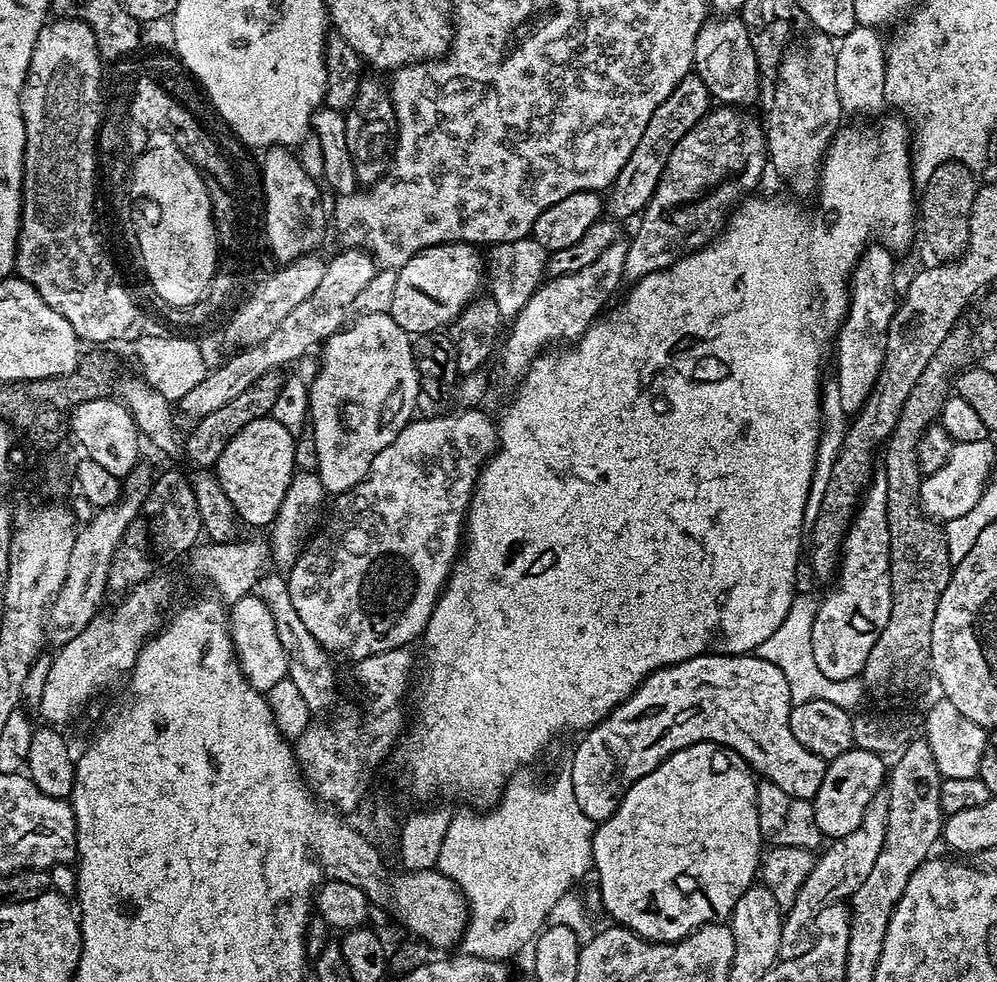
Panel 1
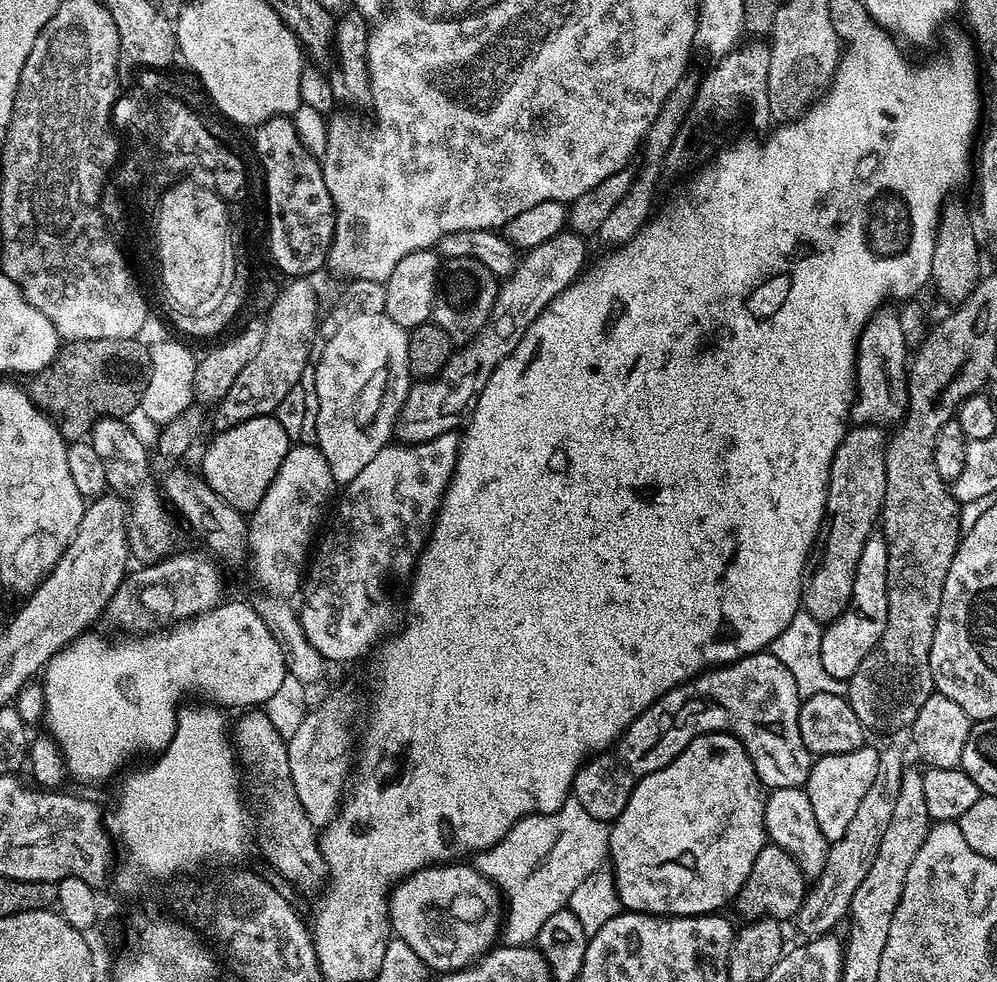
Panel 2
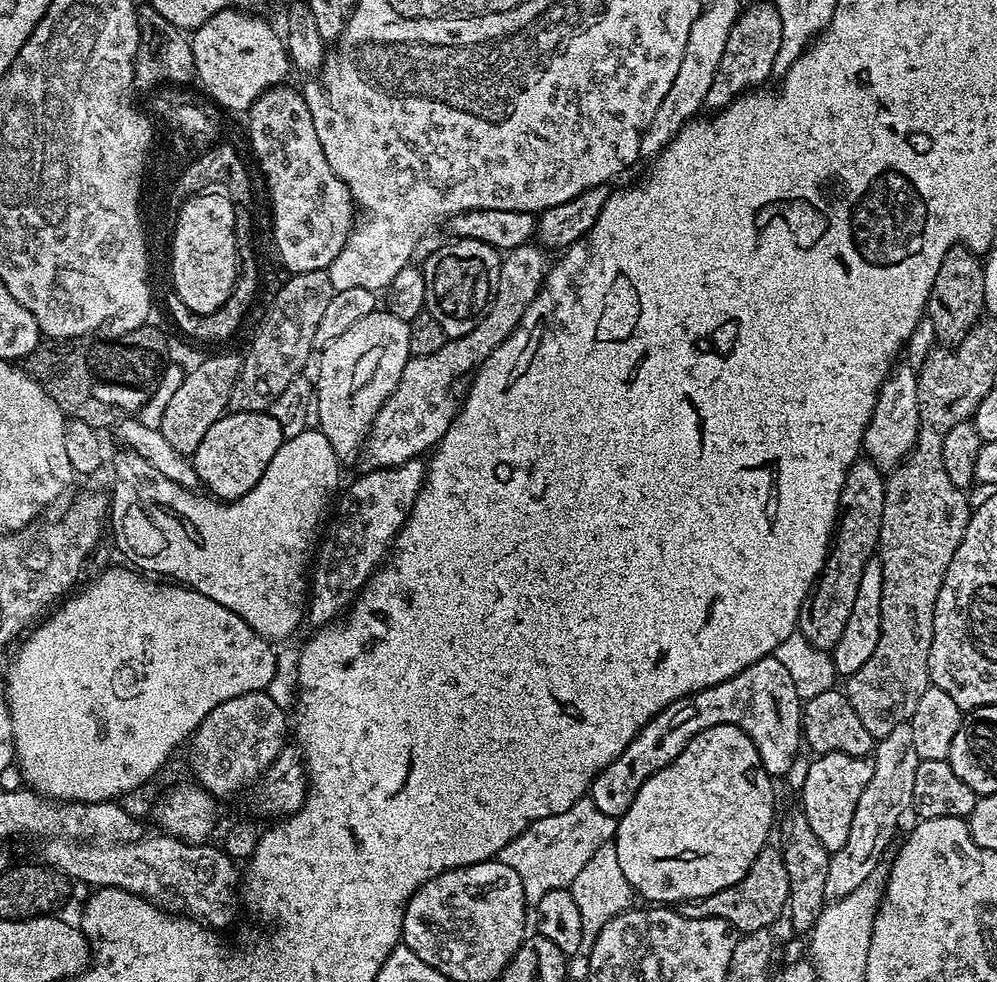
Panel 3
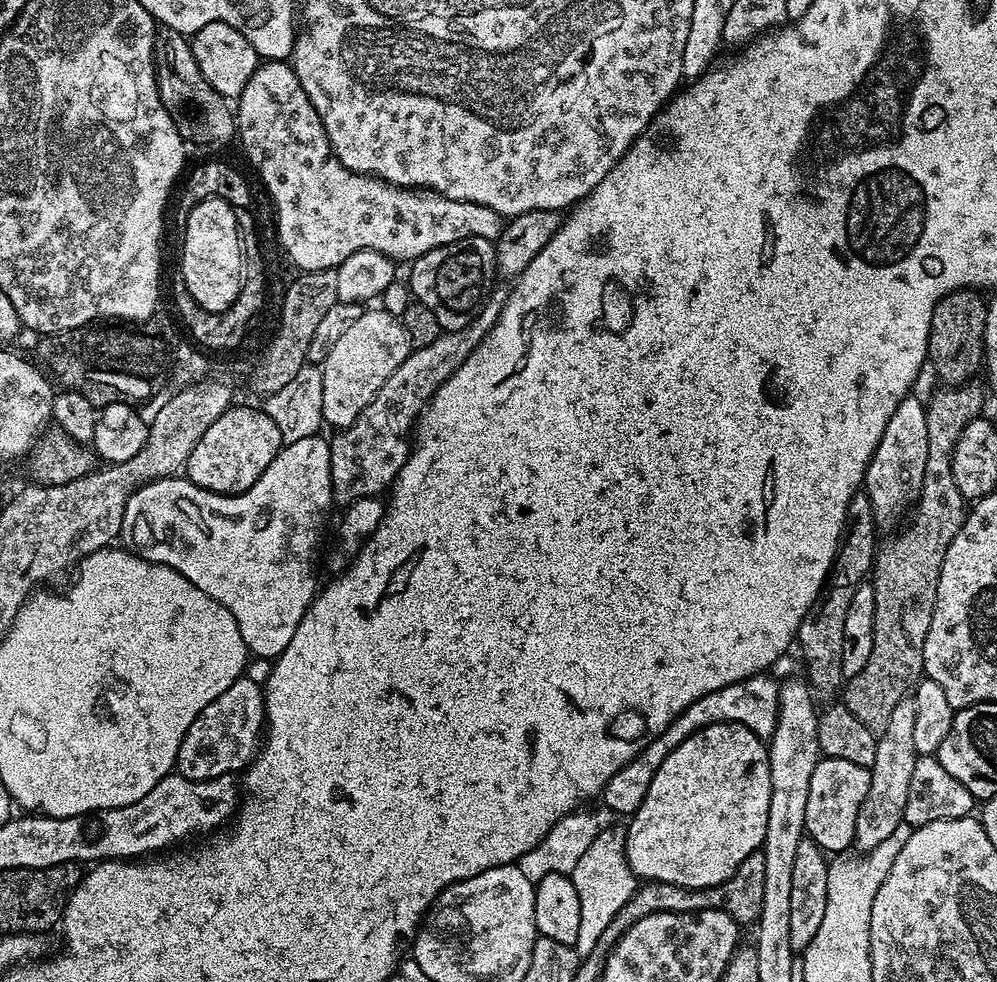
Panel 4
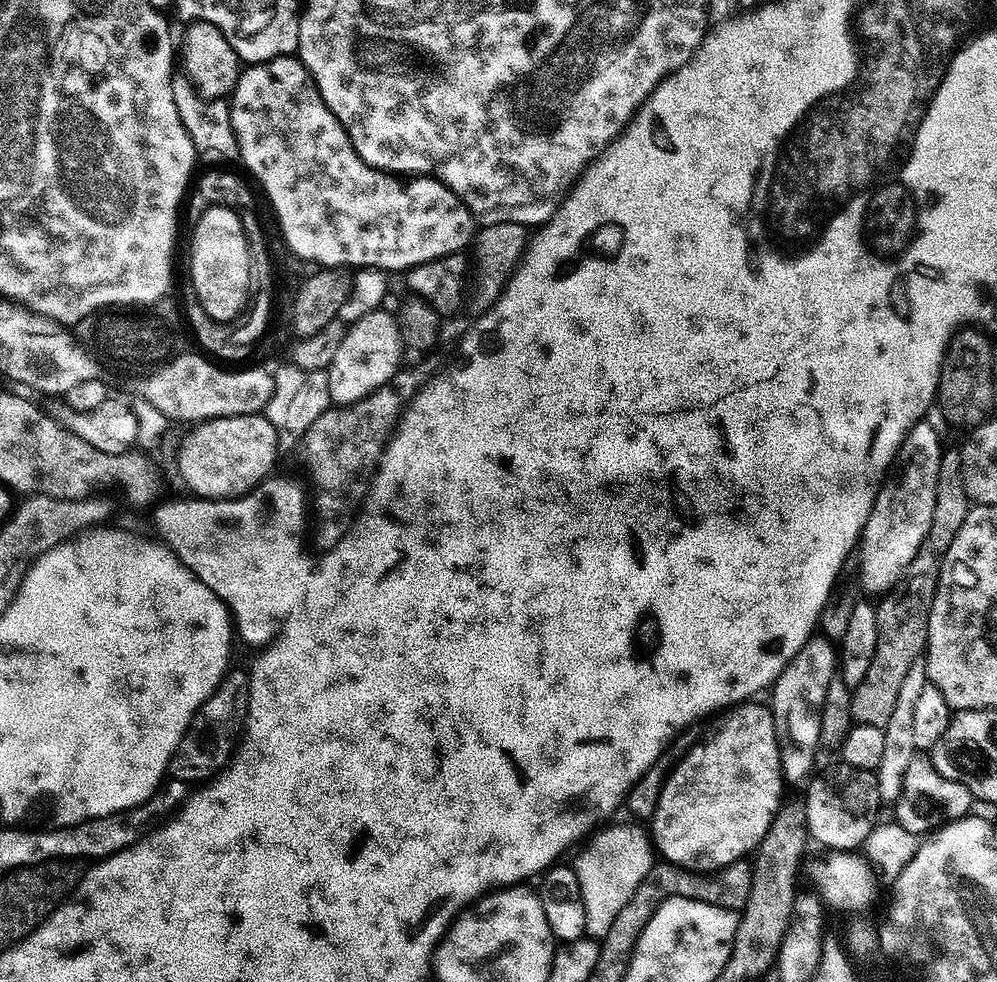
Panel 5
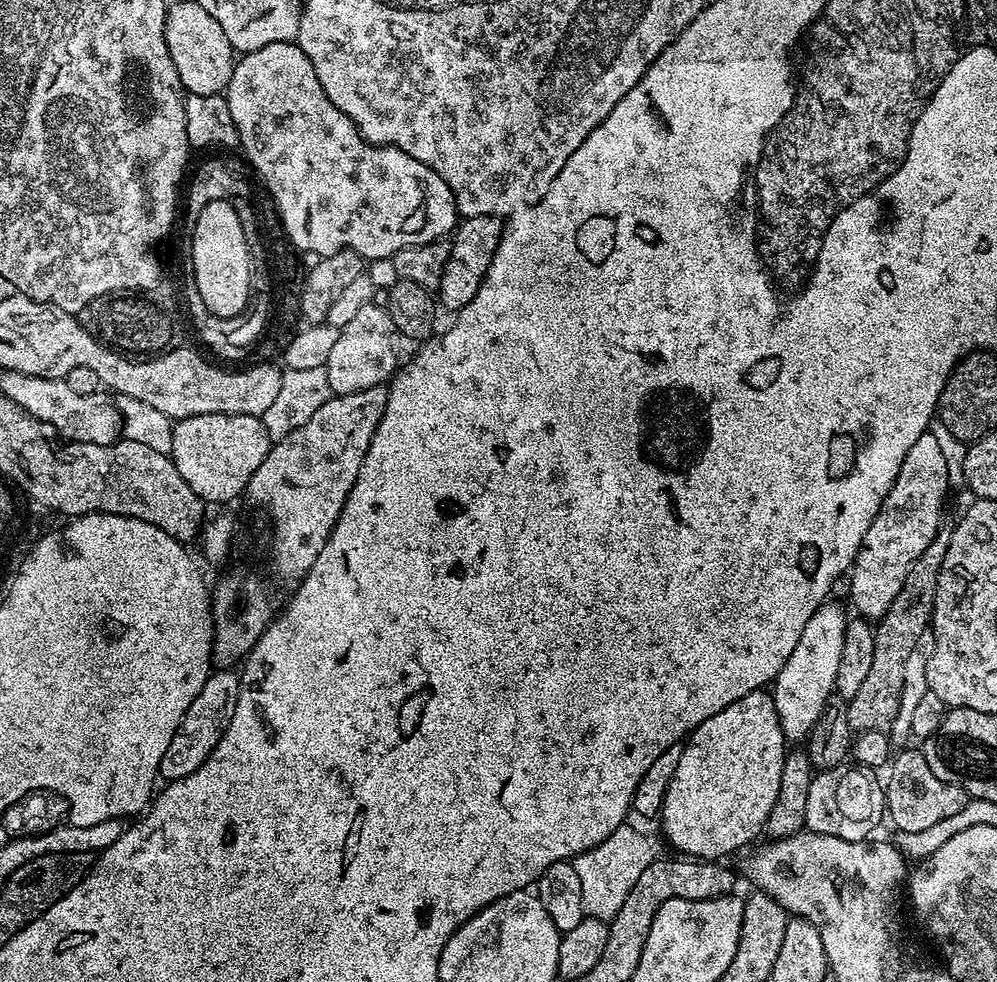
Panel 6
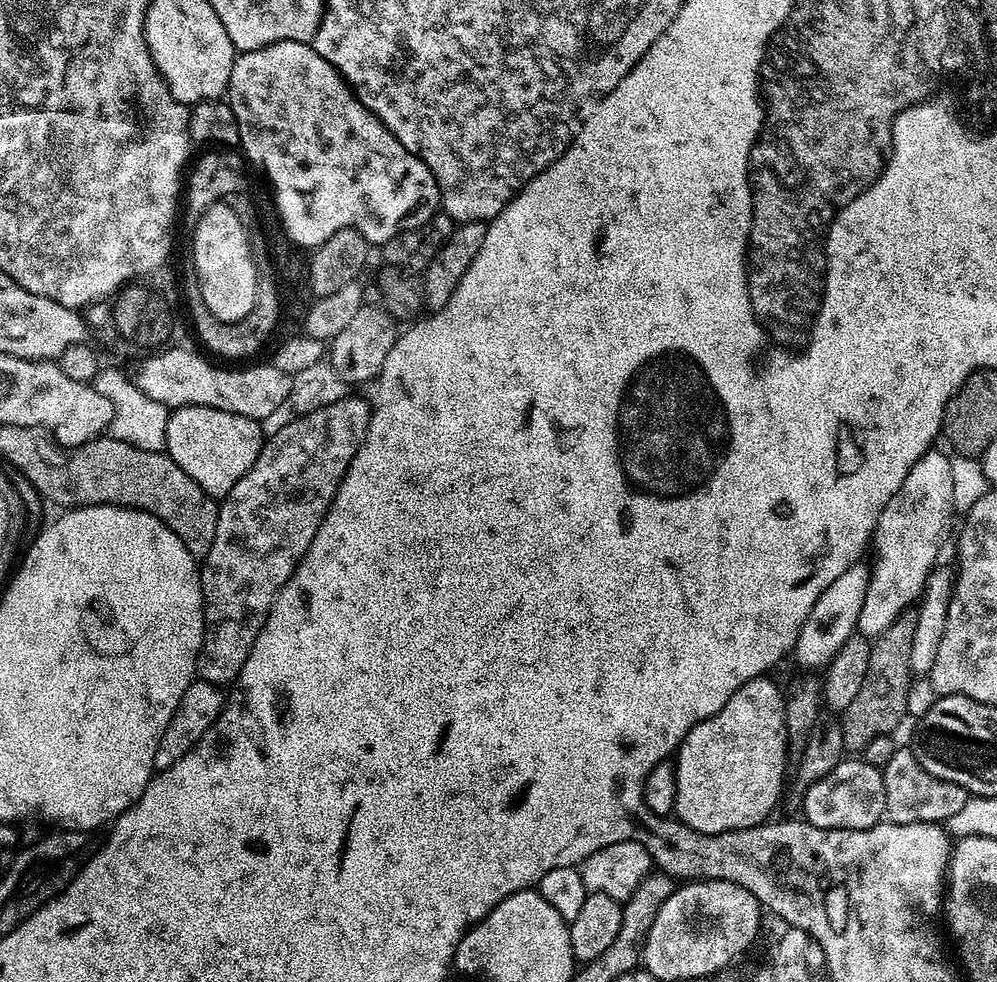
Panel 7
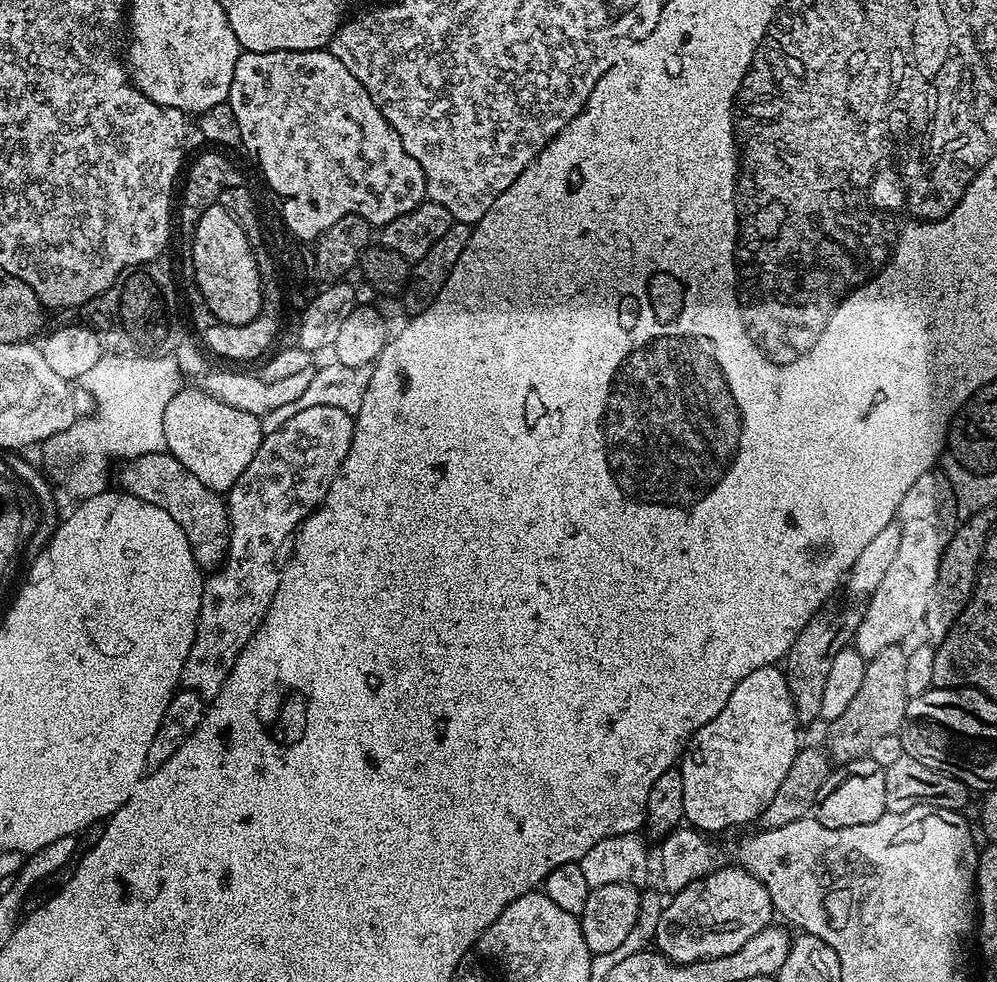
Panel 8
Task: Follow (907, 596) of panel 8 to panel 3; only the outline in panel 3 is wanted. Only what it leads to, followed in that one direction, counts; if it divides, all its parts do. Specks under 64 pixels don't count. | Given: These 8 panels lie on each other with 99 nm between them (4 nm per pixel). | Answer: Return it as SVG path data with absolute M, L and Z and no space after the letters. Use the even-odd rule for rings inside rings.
M903 362L897 363L889 372L876 396L876 405L870 422L864 431L863 451L881 470L891 470L906 459L908 451L918 438L918 386L916 385L915 367Z

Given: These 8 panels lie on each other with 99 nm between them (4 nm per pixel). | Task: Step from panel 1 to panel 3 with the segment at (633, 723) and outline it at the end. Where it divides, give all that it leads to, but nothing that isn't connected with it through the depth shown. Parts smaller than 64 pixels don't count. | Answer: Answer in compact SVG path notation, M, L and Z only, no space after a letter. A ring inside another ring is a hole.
M776 655L767 656L754 666L746 666L734 678L718 682L706 690L684 696L678 702L663 708L657 716L592 779L590 799L602 814L617 818L630 810L630 802L642 790L642 786L658 770L670 766L684 747L702 730L719 724L733 724L745 732L754 742L762 758L762 766L773 778L787 777L788 771L796 763L802 749L802 701L786 666L778 662Z

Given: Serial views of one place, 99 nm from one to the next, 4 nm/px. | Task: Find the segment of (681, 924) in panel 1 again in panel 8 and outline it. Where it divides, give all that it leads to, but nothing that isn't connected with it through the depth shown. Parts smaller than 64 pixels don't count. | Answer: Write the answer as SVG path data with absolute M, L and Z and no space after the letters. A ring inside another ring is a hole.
M773 666L746 674L726 706L693 734L679 761L684 820L704 834L759 821L794 762L796 731L796 711L783 671Z

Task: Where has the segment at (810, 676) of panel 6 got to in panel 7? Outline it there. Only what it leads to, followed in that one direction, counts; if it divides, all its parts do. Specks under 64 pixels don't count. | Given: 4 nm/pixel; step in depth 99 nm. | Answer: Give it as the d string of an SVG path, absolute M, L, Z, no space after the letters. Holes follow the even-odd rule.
M858 562L850 566L814 602L814 610L806 614L806 622L802 622L802 630L796 639L794 657L804 670L823 669L842 650L842 642L850 638L857 631L858 614L862 614L862 602L866 600L866 586L868 585L869 565Z

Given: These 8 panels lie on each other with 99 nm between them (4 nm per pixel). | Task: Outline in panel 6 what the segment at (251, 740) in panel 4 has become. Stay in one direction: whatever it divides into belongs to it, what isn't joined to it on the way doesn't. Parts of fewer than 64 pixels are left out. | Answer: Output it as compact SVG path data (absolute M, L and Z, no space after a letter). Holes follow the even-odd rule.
M216 670L206 678L206 686L202 686L202 690L198 690L198 698L190 702L186 718L182 718L174 738L170 738L170 746L166 746L166 754L162 754L160 776L165 781L186 778L186 774L194 774L194 770L206 762L230 726L230 718L234 718L234 706L238 706L239 693L240 678L235 671Z

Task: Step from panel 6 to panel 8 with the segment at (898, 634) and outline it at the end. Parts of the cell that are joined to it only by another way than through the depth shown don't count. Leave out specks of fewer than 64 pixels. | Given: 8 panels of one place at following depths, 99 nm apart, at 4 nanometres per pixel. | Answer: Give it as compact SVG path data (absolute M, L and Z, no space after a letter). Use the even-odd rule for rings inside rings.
M900 644L886 646L886 650L867 661L866 674L862 674L862 686L858 694L851 700L850 706L846 706L842 718L827 725L826 751L837 765L865 759L875 740L885 734L897 734L904 727L904 715L910 698L906 694L908 652L902 649Z

